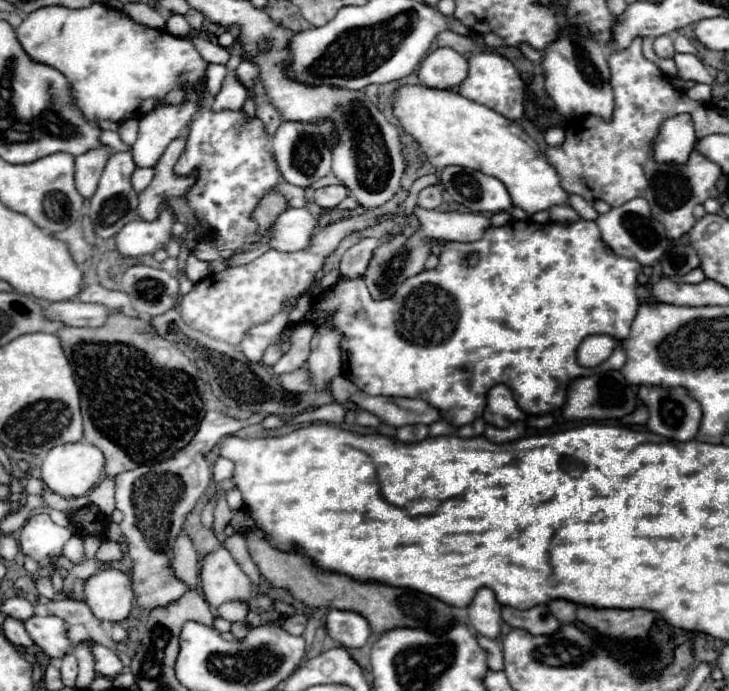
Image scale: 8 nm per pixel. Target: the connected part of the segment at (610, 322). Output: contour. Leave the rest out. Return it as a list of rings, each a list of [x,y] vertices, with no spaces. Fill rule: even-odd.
[[[511,220],[511,224],[495,228],[491,226],[487,230],[487,234],[477,240],[477,242],[445,242],[441,248],[441,256],[439,256],[439,266],[435,270],[423,270],[417,276],[407,278],[401,286],[399,286],[399,298],[395,294],[383,298],[383,300],[375,300],[365,284],[365,274],[357,276],[357,278],[345,278],[341,276],[337,280],[337,284],[329,290],[325,290],[323,294],[313,298],[313,310],[327,314],[329,326],[339,334],[339,350],[343,356],[343,372],[347,372],[345,376],[365,394],[369,396],[401,396],[401,398],[421,398],[429,404],[433,404],[435,408],[439,408],[441,412],[449,412],[449,422],[459,428],[463,424],[473,424],[477,418],[483,416],[485,406],[487,406],[487,392],[489,388],[493,388],[495,384],[507,384],[513,390],[515,400],[519,402],[521,410],[527,416],[541,416],[541,414],[549,414],[559,410],[565,404],[565,392],[567,392],[567,384],[571,378],[577,376],[589,376],[589,372],[607,372],[607,370],[621,370],[621,366],[625,364],[625,352],[623,348],[615,348],[613,354],[599,366],[595,368],[583,368],[577,362],[577,348],[579,344],[591,336],[591,334],[609,334],[613,338],[623,340],[625,336],[629,336],[633,318],[637,316],[637,296],[635,296],[635,288],[637,288],[637,276],[641,272],[641,264],[617,254],[609,254],[603,246],[599,228],[595,222],[587,222],[587,220],[579,220],[575,224],[569,226],[557,226],[553,222],[549,224],[537,224],[533,220]],[[471,254],[479,254],[479,262],[475,266],[467,264],[467,258]]]

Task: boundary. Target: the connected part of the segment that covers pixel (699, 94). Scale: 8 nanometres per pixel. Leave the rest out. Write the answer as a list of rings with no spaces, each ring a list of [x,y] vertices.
[[[695,84],[693,88],[687,90],[687,96],[695,102],[703,102],[707,104],[711,100],[711,86],[709,84]]]

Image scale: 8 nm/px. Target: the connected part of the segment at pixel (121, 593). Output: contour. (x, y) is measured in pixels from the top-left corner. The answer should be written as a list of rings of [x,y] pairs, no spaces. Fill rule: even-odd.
[[[105,564],[85,582],[85,602],[99,620],[125,620],[133,608],[131,578]]]

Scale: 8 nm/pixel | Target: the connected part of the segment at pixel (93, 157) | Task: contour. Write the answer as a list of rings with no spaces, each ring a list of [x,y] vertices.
[[[103,146],[99,150],[89,150],[75,158],[75,186],[81,196],[85,198],[93,196],[109,156],[111,156],[111,148]]]

